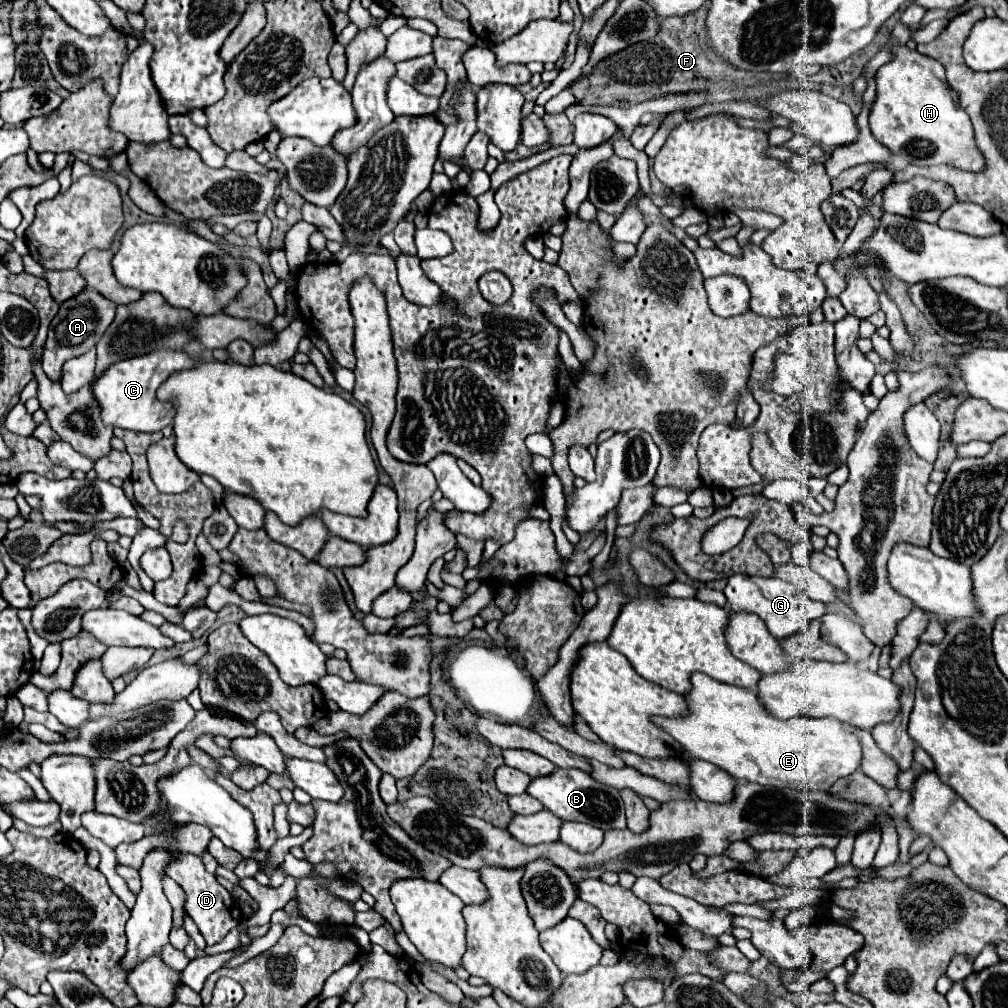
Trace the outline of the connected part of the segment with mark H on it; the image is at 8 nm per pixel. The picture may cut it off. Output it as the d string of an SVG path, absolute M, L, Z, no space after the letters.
M894 42L890 52L892 60L876 72L876 102L870 112L870 130L874 138L880 144L884 144L892 154L908 156L912 158L912 164L918 166L954 162L958 164L958 168L964 170L982 170L984 158L974 144L970 118L962 108L959 108L959 96L948 86L944 78L944 66L938 60L924 56L918 50L910 50L906 44L900 42Z

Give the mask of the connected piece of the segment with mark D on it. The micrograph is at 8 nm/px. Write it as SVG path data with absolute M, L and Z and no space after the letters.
M176 852L172 854L172 860L166 864L166 874L178 884L182 886L184 894L186 894L186 902L184 902L184 908L186 912L192 916L192 920L196 922L200 934L204 936L206 944L212 946L216 942L220 942L230 928L234 928L238 922L240 922L240 910L236 906L230 906L228 908L228 902L236 902L230 892L216 880L216 876L208 874L204 864L202 864L202 858L200 856L194 856L194 854L182 854L182 852Z

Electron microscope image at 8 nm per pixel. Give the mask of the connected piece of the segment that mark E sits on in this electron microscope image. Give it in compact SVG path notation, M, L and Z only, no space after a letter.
M702 672L692 674L692 688L684 694L686 714L678 718L656 716L652 722L672 734L676 742L684 746L684 750L692 758L702 758L722 768L736 780L756 782L762 786L778 786L778 788L794 788L794 790L827 791L838 778L852 774L860 764L860 742L852 736L842 722L832 718L806 718L796 716L788 720L780 720L764 712L758 704L756 694L752 690L744 690L738 686L728 686L718 682Z

